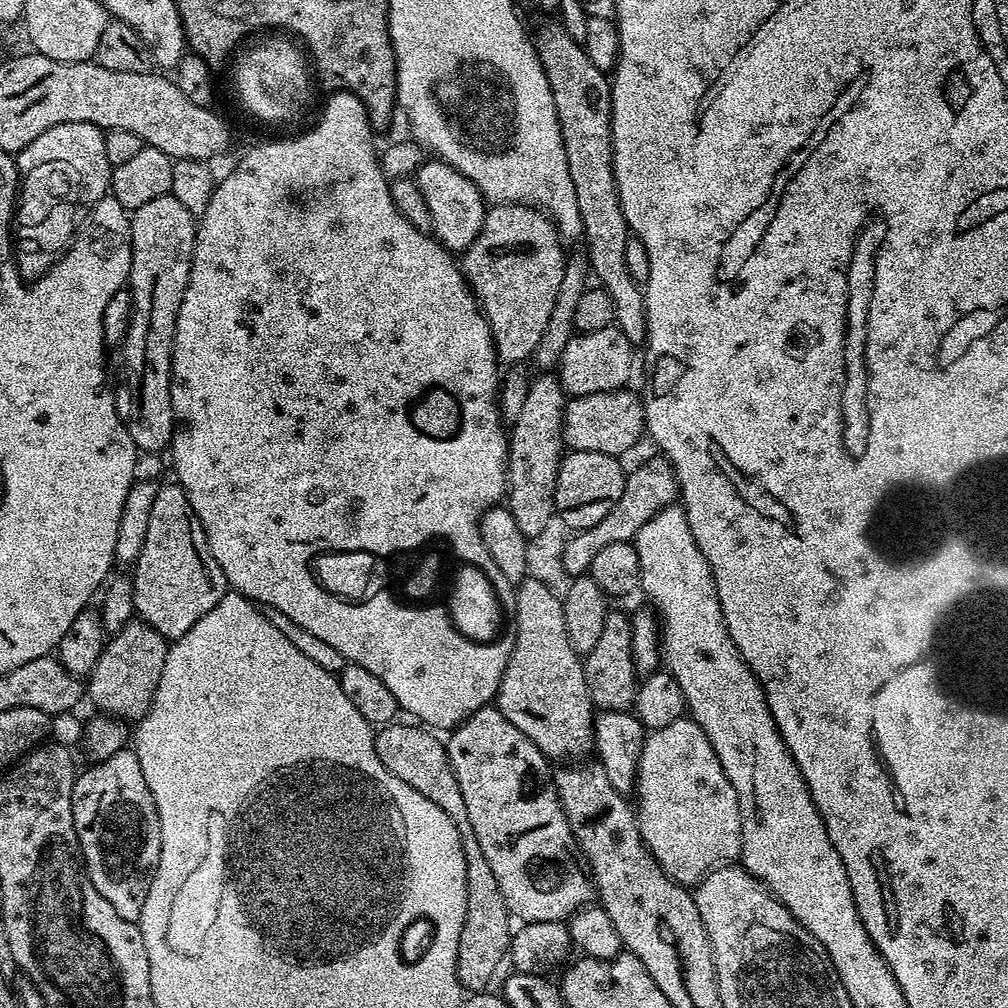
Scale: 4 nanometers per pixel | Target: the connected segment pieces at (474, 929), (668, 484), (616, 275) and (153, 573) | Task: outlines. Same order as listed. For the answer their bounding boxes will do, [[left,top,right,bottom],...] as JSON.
[[375,722,514,993],[562,455,680,577],[534,22,647,347],[131,482,229,642]]

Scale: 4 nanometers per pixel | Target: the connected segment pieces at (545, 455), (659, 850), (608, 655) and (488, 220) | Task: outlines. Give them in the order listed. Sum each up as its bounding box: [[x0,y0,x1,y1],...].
[[506,374,566,538],[634,718,742,886],[583,611,638,711],[462,202,565,361]]

